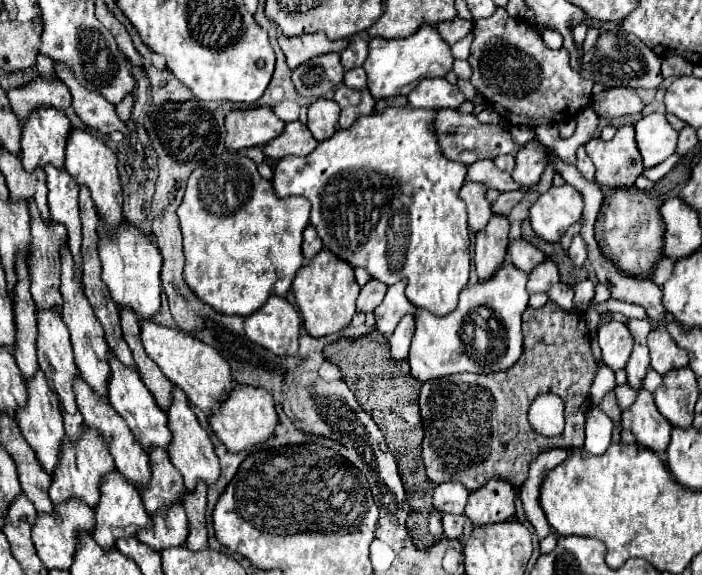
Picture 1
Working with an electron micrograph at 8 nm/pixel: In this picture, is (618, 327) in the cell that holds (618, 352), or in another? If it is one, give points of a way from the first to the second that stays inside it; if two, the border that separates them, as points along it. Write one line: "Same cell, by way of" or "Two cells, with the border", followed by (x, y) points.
Same cell, by way of (615, 340)

